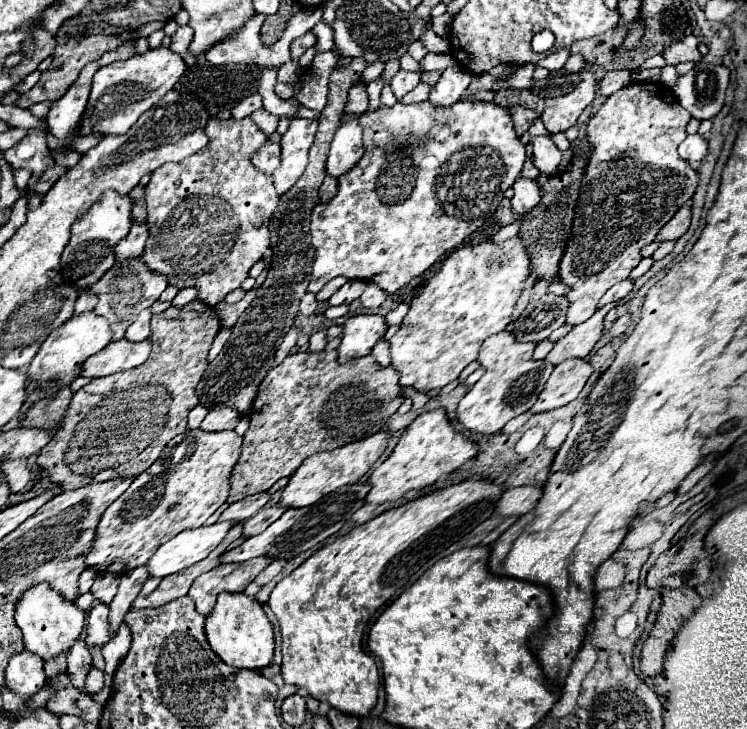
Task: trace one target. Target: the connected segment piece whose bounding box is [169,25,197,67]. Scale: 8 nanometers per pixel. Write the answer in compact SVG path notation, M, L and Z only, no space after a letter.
M183 25L183 27L179 27L179 31L173 35L173 43L171 43L171 47L169 47L171 51L179 53L179 55L185 59L187 67L193 67L193 65L197 63L197 55L189 53L189 43L191 43L191 39L193 39L193 29L191 29L189 25Z

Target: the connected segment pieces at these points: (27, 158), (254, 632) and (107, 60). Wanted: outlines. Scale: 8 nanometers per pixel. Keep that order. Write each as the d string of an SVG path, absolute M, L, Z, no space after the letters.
M31 129L23 141L13 145L3 155L13 169L29 169L31 173L39 173L39 175L45 173L47 167L55 165L43 129Z
M221 593L217 599L215 609L207 615L205 623L205 637L209 647L217 653L217 657L235 667L235 669L263 669L273 659L273 625L267 619L263 607L257 599L247 597L245 593Z
M123 43L123 47L113 49L111 53L105 53L101 59L89 63L77 83L73 83L73 87L69 87L69 91L63 95L63 99L53 101L51 111L47 115L47 123L49 123L49 133L53 133L57 139L67 139L77 135L77 123L81 121L83 109L87 105L87 97L91 93L91 83L93 83L93 75L105 67L111 65L117 59L129 59L133 55L133 43Z

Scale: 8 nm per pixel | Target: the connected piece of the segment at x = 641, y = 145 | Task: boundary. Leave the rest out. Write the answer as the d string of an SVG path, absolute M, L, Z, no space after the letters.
M661 83L627 85L609 95L607 101L589 119L589 161L581 179L581 193L575 207L571 239L559 263L559 281L569 287L569 325L579 325L597 311L597 303L605 295L605 291L629 277L629 273L641 261L641 249L653 243L661 227L695 195L699 175L677 153L679 143L687 137L685 127L689 119L689 111L685 111L677 103L675 95Z

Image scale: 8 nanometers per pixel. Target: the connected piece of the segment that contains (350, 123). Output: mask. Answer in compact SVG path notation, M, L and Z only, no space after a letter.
M343 119L333 141L331 151L327 157L327 175L339 179L363 157L363 135L359 119Z

